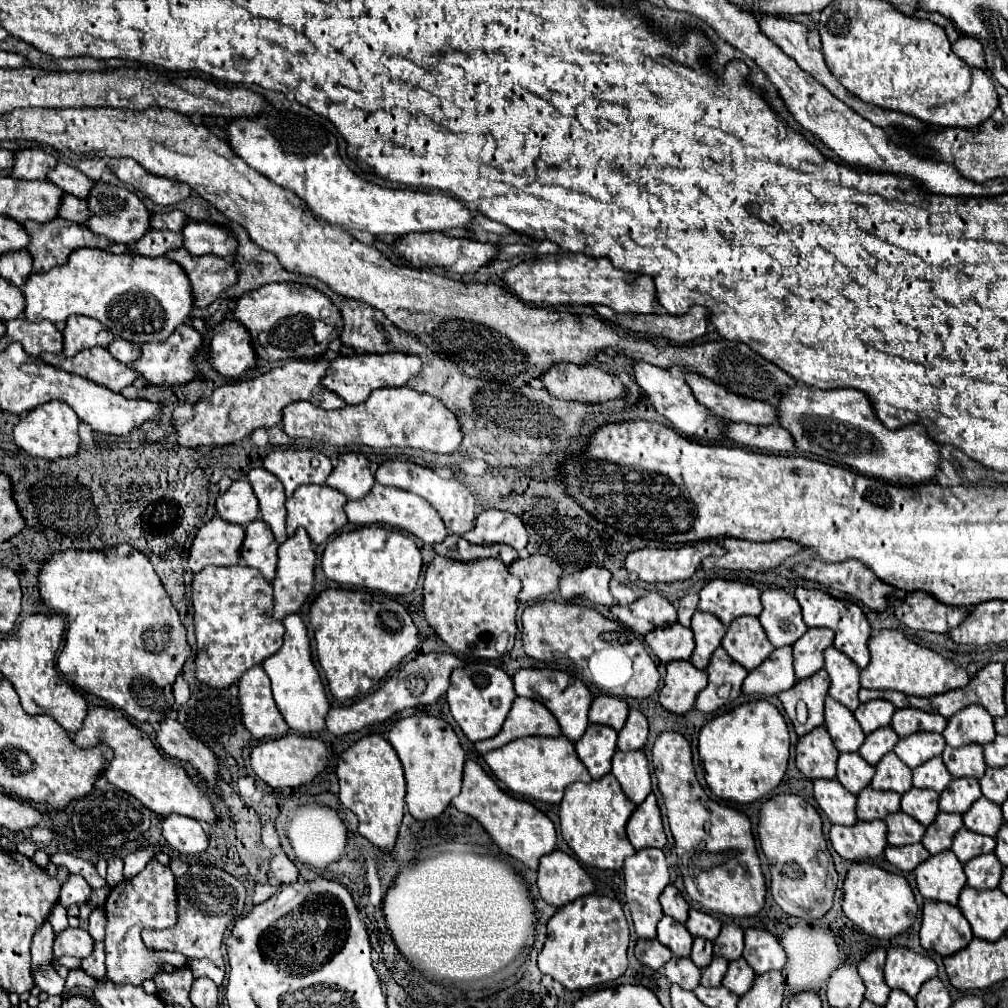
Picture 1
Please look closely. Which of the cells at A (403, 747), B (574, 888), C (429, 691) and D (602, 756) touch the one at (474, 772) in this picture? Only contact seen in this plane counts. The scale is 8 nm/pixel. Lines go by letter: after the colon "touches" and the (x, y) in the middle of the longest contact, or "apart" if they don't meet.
A: touches (461, 782)
B: touches (542, 856)
C: apart
D: apart

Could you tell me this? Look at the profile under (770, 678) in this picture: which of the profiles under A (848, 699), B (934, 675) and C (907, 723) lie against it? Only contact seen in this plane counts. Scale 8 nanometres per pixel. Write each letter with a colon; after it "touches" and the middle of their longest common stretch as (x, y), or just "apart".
A: apart
B: apart
C: apart

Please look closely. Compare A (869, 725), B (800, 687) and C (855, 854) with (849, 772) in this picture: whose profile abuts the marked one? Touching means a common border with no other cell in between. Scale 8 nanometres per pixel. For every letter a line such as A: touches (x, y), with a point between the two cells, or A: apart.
A: apart
B: apart
C: apart

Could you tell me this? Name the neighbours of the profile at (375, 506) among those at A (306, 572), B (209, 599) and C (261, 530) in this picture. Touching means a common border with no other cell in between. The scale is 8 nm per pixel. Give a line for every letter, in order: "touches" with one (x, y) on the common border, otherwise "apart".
A: apart
B: apart
C: apart

